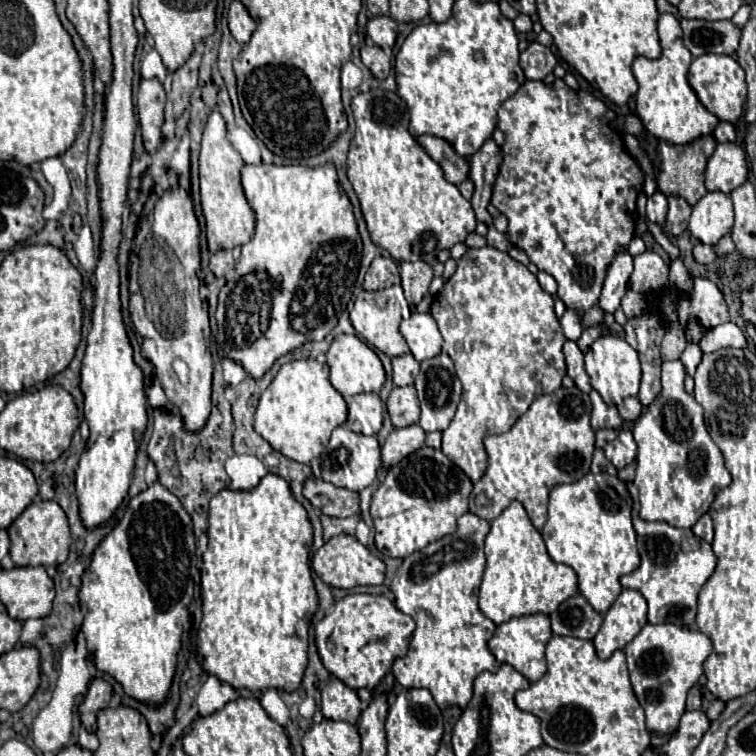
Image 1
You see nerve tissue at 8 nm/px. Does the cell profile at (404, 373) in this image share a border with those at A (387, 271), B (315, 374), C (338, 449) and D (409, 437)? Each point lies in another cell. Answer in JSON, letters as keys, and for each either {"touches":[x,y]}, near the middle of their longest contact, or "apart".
{"A":"apart","B":"apart","C":"apart","D":"apart"}

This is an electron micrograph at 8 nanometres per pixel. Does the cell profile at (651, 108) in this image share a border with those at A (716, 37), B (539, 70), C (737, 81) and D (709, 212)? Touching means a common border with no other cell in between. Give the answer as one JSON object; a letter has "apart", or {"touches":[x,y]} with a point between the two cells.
{"A":{"touches":[683,41]},"B":"apart","C":{"touches":[697,95]},"D":"apart"}

